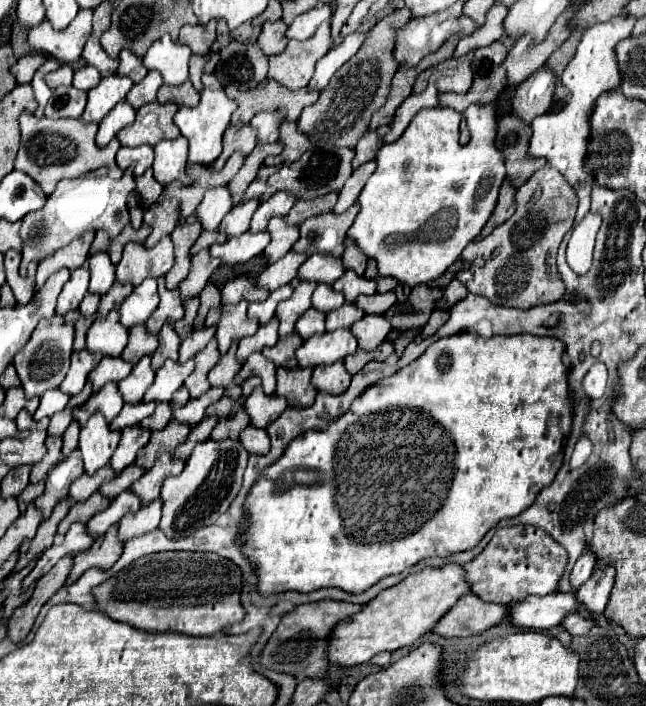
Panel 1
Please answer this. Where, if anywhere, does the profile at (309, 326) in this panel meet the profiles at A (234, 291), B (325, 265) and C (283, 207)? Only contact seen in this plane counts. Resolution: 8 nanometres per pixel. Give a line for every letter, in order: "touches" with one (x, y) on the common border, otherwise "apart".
A: apart
B: apart
C: apart

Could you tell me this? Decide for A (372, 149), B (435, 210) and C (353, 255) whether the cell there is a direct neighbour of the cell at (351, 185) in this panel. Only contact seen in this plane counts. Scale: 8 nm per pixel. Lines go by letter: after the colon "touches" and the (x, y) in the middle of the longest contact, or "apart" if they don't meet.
A: touches (363, 163)
B: touches (366, 181)
C: apart

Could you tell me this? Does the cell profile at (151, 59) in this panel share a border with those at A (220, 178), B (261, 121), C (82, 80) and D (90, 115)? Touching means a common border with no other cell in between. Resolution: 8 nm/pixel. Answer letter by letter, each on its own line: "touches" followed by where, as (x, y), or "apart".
A: apart
B: apart
C: apart
D: apart

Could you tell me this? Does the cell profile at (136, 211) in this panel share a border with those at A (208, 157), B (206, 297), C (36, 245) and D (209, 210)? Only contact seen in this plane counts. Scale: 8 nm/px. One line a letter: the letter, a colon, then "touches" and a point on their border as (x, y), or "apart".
A: apart
B: apart
C: touches (127, 200)
D: apart

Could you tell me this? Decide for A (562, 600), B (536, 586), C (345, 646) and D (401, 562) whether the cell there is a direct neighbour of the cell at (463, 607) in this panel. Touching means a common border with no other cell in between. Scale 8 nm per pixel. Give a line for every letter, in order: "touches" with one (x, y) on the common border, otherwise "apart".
A: touches (509, 612)
B: touches (488, 601)
C: touches (450, 609)
D: apart

